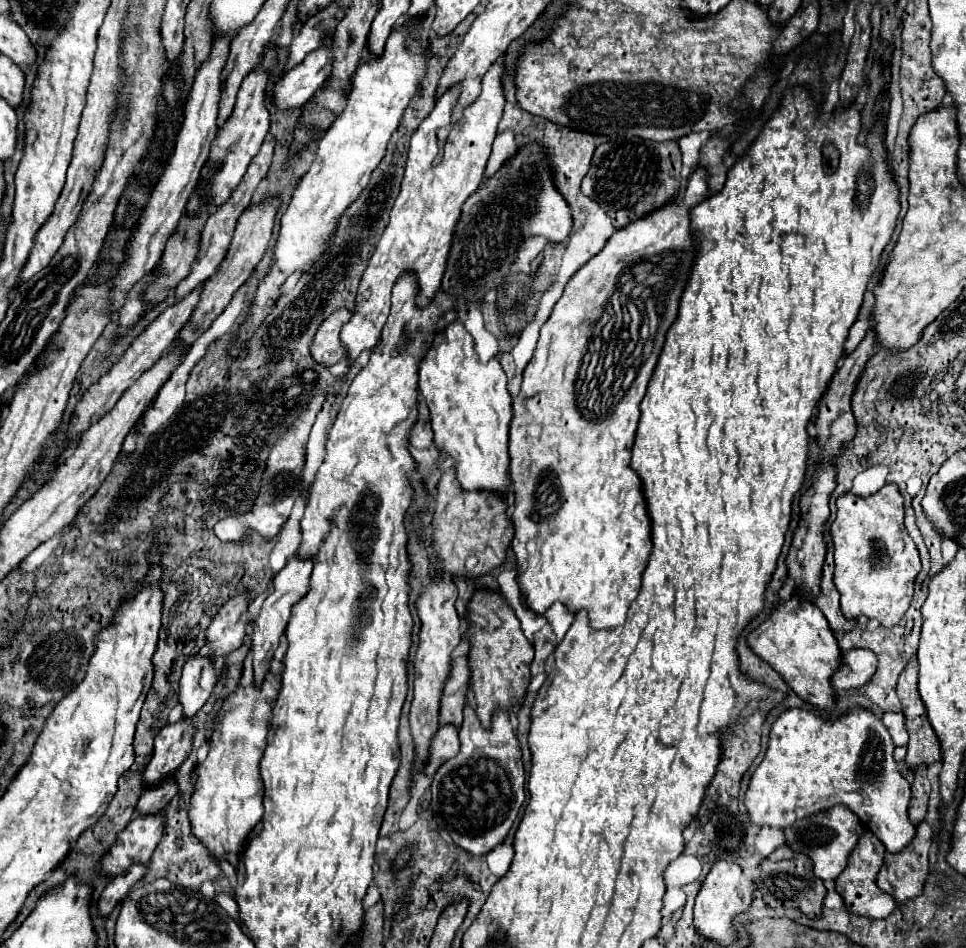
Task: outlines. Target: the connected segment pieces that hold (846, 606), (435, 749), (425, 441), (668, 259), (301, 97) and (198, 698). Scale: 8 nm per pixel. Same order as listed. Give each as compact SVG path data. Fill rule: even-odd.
M885 484L879 492L859 498L845 494L837 500L837 518L831 524L835 548L835 586L841 594L841 610L847 620L861 616L893 628L909 610L913 584L921 572L919 550L903 526L903 498L897 484Z
M441 726L433 738L433 744L431 744L431 756L425 764L425 770L423 774L435 774L437 768L447 762L449 758L453 758L461 748L461 742L459 742L459 730L457 726Z
M419 402L419 420L413 426L411 432L411 446L423 450L433 444L433 434L431 434L431 420L429 420L429 410L423 402Z
M695 168L687 180L687 186L685 186L681 198L675 196L673 202L669 202L667 206L661 206L659 210L645 214L645 218L639 218L639 220L627 224L623 230L615 230L615 234L609 238L605 248L597 256L593 256L579 272L575 272L569 278L561 300L555 304L549 320L541 328L541 336L539 336L537 350L535 350L533 358L529 360L527 368L523 370L521 392L513 400L513 422L511 422L511 438L509 438L511 480L515 486L515 510L511 516L513 526L515 526L515 536L513 536L511 548L515 550L515 556L517 556L521 592L527 596L529 608L537 614L543 614L553 602L559 600L559 602L567 604L569 610L573 610L573 612L587 610L593 628L615 628L615 626L621 626L625 622L627 610L641 590L641 574L649 562L649 552L651 552L651 518L647 512L647 498L643 496L643 484L639 480L639 474L629 466L631 464L631 450L633 450L633 442L635 442L637 422L641 416L639 404L647 392L647 384L649 384L653 370L657 366L657 360L659 360L659 354L661 354L661 348L665 342L665 334L679 314L681 294L687 286L691 266L695 262L697 238L695 238L691 222L689 222L689 212L693 206L697 206L701 200L707 198L707 180L705 178L707 178L705 170ZM597 338L611 340L611 344L601 344L601 340L597 340ZM619 338L623 340L623 344L617 344ZM531 542L535 542L533 550L529 550Z
M325 44L289 70L275 86L275 102L281 110L303 106L325 84L333 70L333 44Z
M195 654L185 662L179 680L179 702L183 704L185 718L191 718L201 710L219 680L221 670L215 666L213 658L207 658L207 654Z

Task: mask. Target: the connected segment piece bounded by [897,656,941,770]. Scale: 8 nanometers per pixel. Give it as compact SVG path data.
M915 656L899 676L897 696L903 704L905 726L909 732L907 758L905 758L907 768L917 770L919 766L931 766L933 762L939 762L941 746L927 720L923 700L919 698L919 692L917 692L917 658Z

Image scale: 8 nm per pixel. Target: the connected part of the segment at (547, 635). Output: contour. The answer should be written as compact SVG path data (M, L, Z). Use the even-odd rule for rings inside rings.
M549 624L543 626L539 632L535 632L533 646L535 646L535 658L533 658L533 664L531 664L531 674L537 676L537 674L545 672L545 660L557 648L557 636L553 634Z

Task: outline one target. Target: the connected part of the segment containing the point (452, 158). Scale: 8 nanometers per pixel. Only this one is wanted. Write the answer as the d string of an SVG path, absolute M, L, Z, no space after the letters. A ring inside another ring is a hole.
M501 56L501 60L497 60L483 76L483 90L479 98L463 112L459 124L451 128L449 138L443 146L443 158L437 166L433 164L433 160L437 158L437 130L449 126L451 112L461 94L461 86L451 86L451 90L439 96L433 112L415 130L411 138L405 176L401 182L401 192L391 210L391 220L361 278L357 290L357 308L351 320L341 330L341 340L347 346L351 360L357 358L363 350L375 348L379 344L381 328L385 326L391 310L391 288L403 272L411 270L419 278L419 306L427 306L431 296L439 290L461 206L483 180L499 118L503 116L503 74L507 72L503 58L505 56Z

